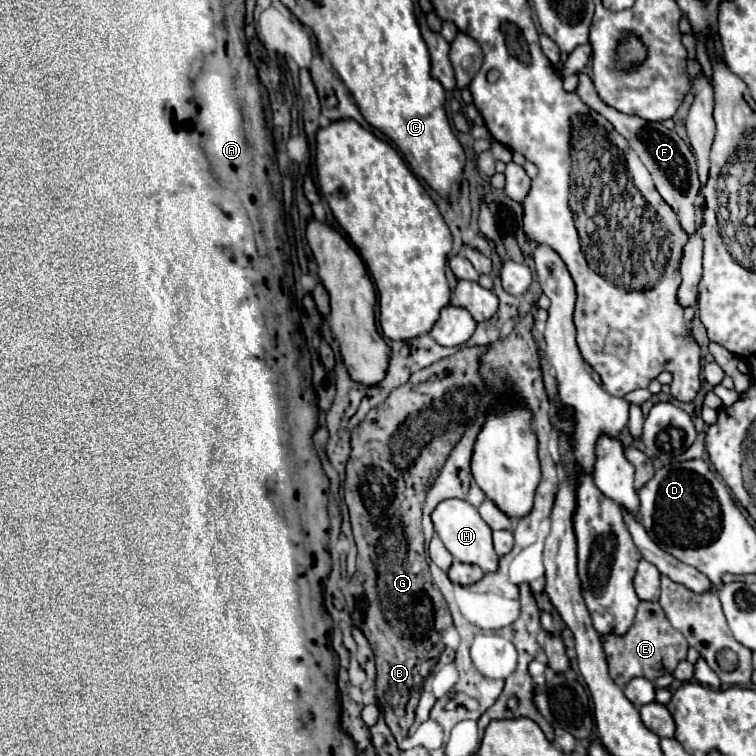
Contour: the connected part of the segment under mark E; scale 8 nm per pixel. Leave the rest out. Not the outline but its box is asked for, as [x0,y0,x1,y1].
[603,601,689,687]

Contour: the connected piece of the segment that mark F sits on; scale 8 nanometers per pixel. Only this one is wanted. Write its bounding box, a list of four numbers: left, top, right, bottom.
[575,73,699,233]

